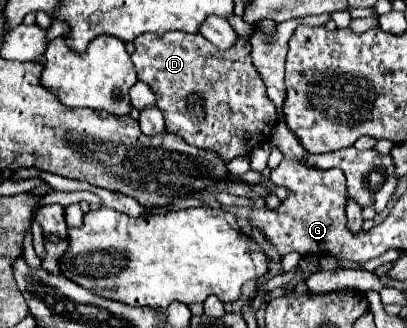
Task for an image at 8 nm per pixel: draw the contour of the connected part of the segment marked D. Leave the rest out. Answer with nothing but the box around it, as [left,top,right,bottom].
[132,34,276,164]

